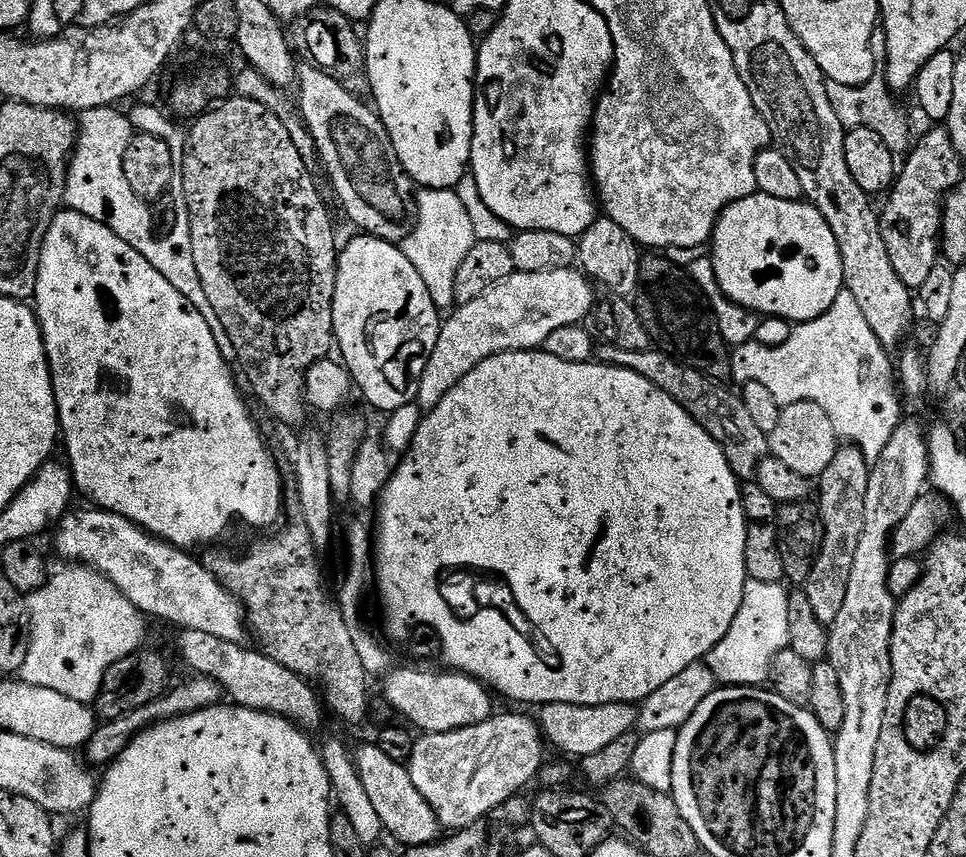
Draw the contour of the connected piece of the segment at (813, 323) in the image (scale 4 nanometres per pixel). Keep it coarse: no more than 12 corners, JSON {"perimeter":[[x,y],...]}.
{"perimeter":[[690,275],[712,307],[741,385],[781,406],[814,402],[875,462],[902,423],[889,349],[854,294],[753,342],[761,317]]}

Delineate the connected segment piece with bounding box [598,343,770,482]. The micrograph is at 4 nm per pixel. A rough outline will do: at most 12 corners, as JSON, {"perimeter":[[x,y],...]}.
{"perimeter":[[601,343],[598,360],[642,374],[722,445],[736,479],[770,454],[742,396],[659,350]]}

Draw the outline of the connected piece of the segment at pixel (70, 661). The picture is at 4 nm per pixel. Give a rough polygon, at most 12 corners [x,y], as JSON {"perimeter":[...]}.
{"perimeter":[[68,562],[26,600],[19,679],[91,705],[146,617]]}

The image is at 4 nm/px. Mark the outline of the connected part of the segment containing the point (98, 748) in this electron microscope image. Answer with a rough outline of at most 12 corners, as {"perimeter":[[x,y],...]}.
{"perimeter":[[193,675],[130,714],[104,720],[86,745],[107,766],[152,724],[215,708],[218,682]]}

